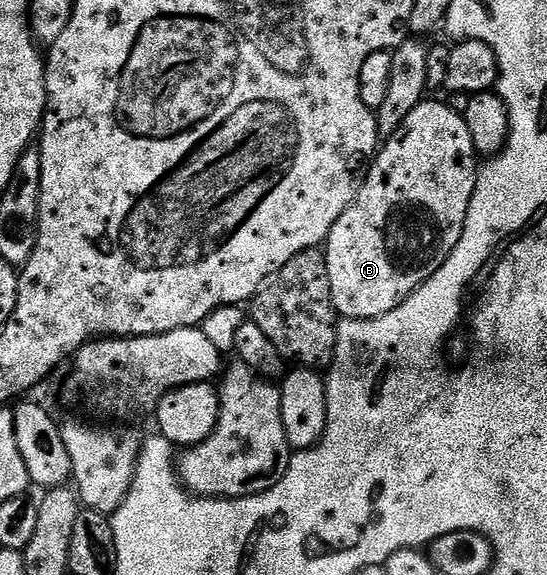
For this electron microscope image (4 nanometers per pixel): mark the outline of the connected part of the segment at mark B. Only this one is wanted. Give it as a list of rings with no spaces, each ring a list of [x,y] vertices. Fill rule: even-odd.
[[[423,99],[416,111],[404,119],[400,131],[385,138],[356,199],[336,219],[325,239],[332,303],[339,318],[367,321],[400,307],[446,262],[456,243],[460,243],[468,203],[472,203],[472,191],[478,182],[480,157],[474,151],[465,116],[445,100],[434,100],[438,99]]]

